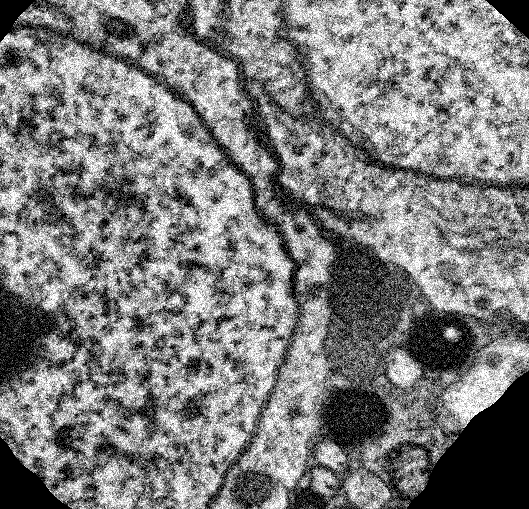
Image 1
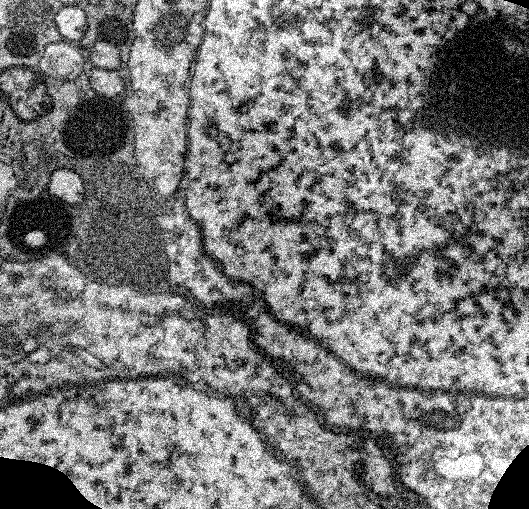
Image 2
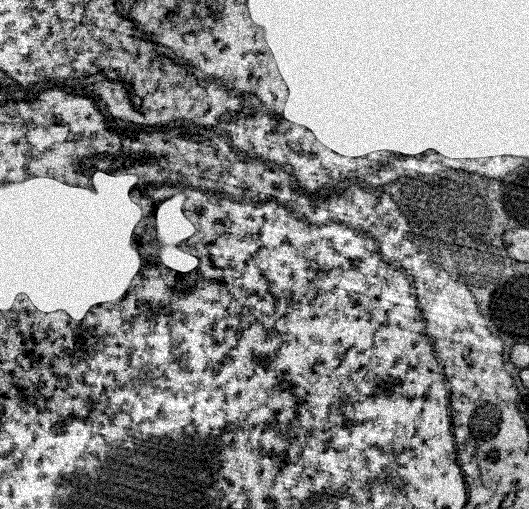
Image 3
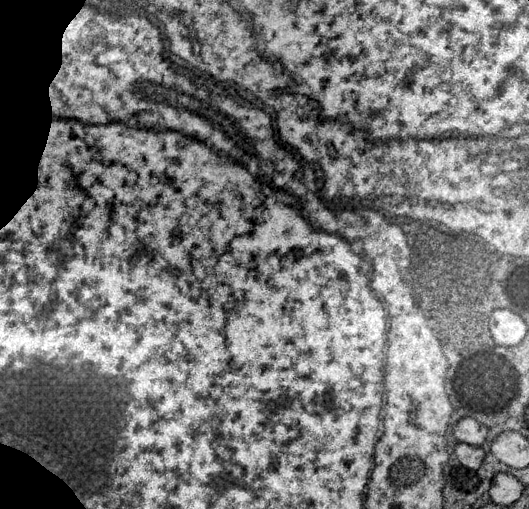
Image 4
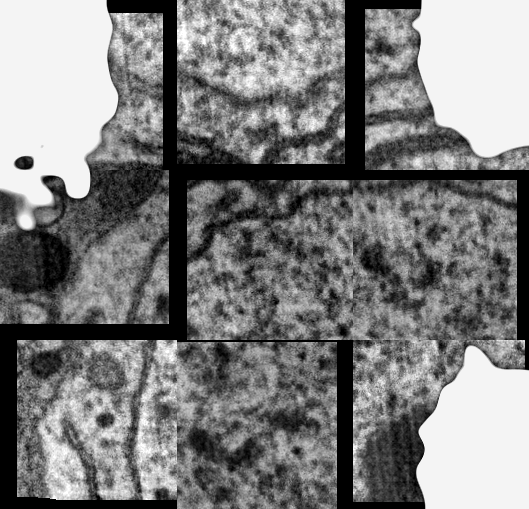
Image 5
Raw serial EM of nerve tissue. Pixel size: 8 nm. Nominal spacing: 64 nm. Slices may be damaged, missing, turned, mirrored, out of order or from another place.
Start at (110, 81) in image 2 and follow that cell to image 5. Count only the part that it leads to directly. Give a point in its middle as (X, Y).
(28, 315)

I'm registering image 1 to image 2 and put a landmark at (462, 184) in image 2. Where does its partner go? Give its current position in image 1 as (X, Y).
(30, 248)

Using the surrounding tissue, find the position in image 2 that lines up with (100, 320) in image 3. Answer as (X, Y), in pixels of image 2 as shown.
(483, 276)

